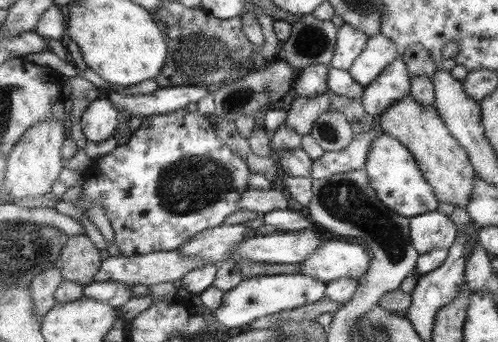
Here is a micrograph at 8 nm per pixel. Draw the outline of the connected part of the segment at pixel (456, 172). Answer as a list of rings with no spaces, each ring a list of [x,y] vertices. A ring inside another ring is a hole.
[[[409,93],[383,112],[378,117],[377,124],[383,133],[391,134],[407,145],[418,160],[425,179],[433,185],[440,202],[445,201],[467,208],[469,199],[473,197],[471,193],[475,189],[478,173],[466,148],[450,133],[437,108],[422,106],[415,99],[415,95]]]

